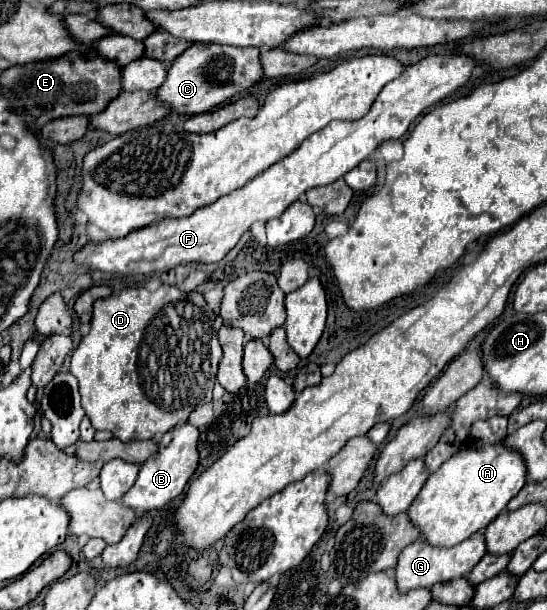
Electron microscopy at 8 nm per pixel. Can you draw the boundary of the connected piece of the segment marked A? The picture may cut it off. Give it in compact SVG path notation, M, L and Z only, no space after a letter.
M476 444L456 452L436 472L430 474L418 498L408 508L410 520L422 530L422 536L432 546L450 548L484 530L520 492L526 482L524 460L504 448L504 444Z

